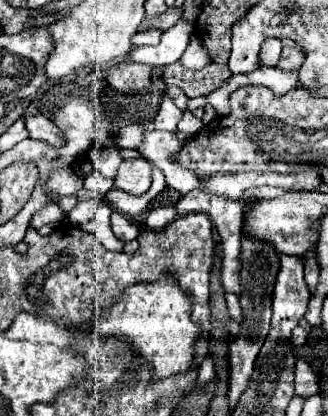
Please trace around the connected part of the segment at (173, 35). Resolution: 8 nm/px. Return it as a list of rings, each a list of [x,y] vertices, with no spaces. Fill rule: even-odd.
[[[179,20],[173,28],[169,28],[167,32],[163,32],[161,42],[157,46],[139,46],[139,48],[133,48],[131,54],[125,58],[125,62],[127,64],[139,62],[139,64],[147,64],[151,68],[173,64],[187,50],[191,34],[193,34],[193,26],[195,26],[193,22]]]

